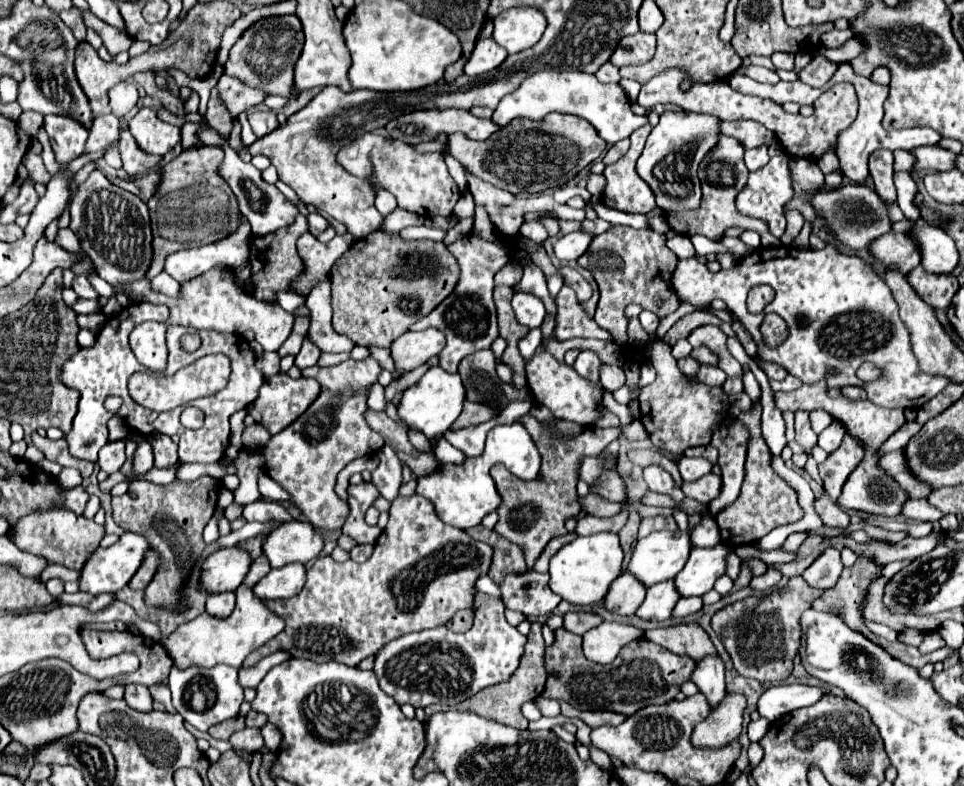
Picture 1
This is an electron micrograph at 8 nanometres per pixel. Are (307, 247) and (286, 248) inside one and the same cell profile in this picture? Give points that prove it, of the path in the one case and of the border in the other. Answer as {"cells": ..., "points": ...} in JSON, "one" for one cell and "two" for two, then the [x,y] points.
{"cells":"two","points":[[288,291],[289,285],[304,271],[304,263],[298,254],[296,242],[302,234],[309,231]]}

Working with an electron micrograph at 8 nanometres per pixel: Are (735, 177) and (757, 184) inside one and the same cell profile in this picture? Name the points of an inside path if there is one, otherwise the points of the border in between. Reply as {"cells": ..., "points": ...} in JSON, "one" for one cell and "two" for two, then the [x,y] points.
{"cells":"two","points":[[749,172],[746,185],[736,198],[738,212],[744,216],[765,220],[769,231],[776,238],[780,239]]}

